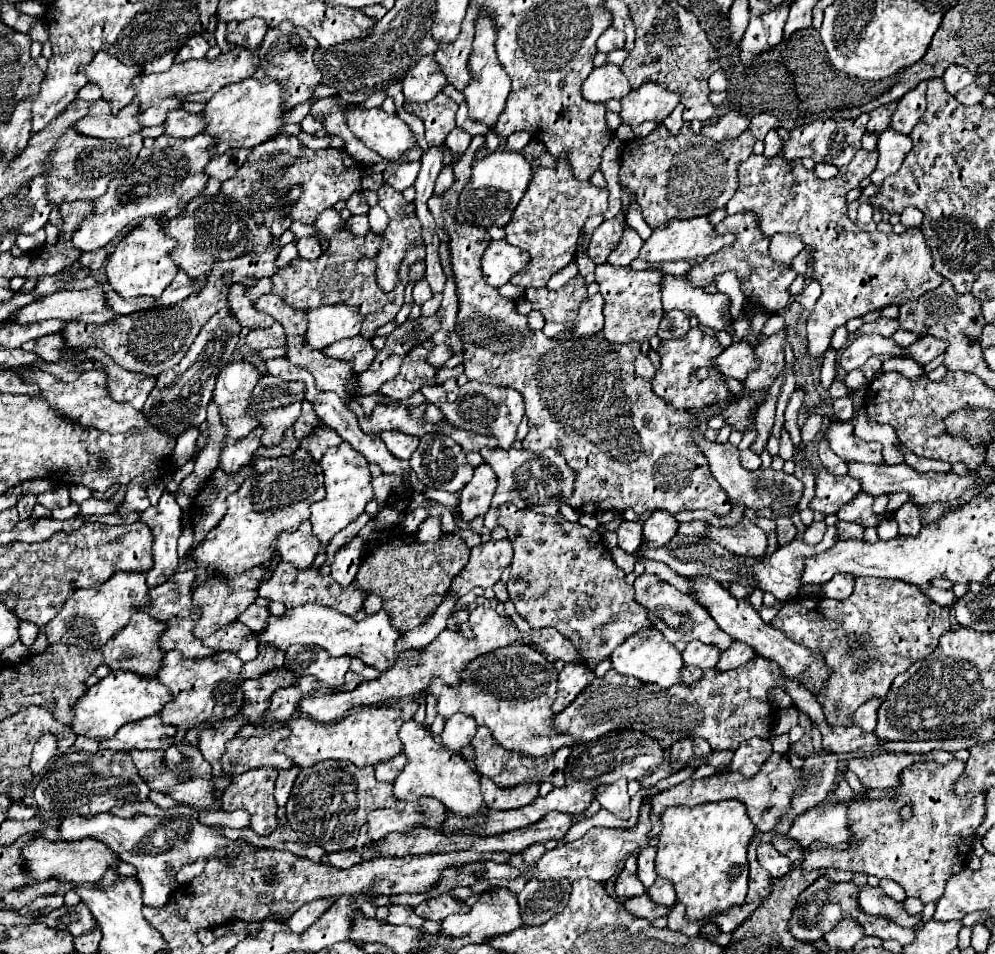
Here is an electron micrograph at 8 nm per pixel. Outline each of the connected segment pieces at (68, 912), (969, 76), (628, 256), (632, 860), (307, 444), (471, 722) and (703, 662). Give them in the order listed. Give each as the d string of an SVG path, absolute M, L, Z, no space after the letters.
M79 903L75 907L59 907L53 909L49 915L39 915L35 921L45 923L49 929L57 931L69 931L73 937L83 935L83 931L91 931L89 927L95 925L93 915L85 903Z
M949 65L941 77L941 81L945 83L945 91L951 95L955 95L963 87L971 85L973 79L975 79L975 73L969 73L965 67L959 67L959 65Z
M629 227L629 229L623 233L619 245L611 251L611 255L609 255L607 261L609 261L611 265L615 265L615 267L619 267L619 265L625 267L625 265L629 265L633 259L637 259L637 253L639 253L641 245L643 245L643 239L637 235L635 229Z
M629 855L629 859L625 861L625 867L615 881L615 891L617 891L617 897L625 897L625 899L645 893L643 883L637 879L637 857L635 855Z
M321 423L321 425L317 425L317 427L313 429L313 433L311 433L309 437L305 437L305 439L299 441L299 447L305 449L313 459L319 459L321 453L323 453L327 447L339 447L341 443L343 443L341 435L339 435L335 429L331 429L329 425Z
M453 715L451 719L445 721L441 743L449 751L461 751L465 745L471 745L475 731L477 731L475 719L467 717L467 715Z
M691 641L687 643L685 651L681 653L683 657L683 665L685 667L699 667L699 669L713 669L717 659L719 659L721 651L717 647L711 647L711 645L705 645L705 643L699 643L699 641Z

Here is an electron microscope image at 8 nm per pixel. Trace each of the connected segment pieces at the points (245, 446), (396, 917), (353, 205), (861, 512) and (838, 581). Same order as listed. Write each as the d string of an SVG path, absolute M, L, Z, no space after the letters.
M257 427L247 437L239 439L239 441L237 439L225 439L223 449L221 449L219 469L227 471L227 473L233 473L233 471L239 471L239 467L249 465L251 459L253 459L253 453L259 447L259 435L261 433L263 431Z
M391 905L387 921L393 925L411 925L411 927L421 927L425 923L425 919L421 919L411 905Z
M357 193L357 195L351 195L351 197L347 199L347 209L349 209L353 215L365 215L365 213L369 211L369 205L367 205L367 201L363 199L363 195Z
M857 493L847 505L843 505L843 507L837 511L837 517L839 517L841 521L857 521L857 523L861 523L863 527L877 525L877 519L875 519L875 513L871 511L871 505L873 505L873 497L871 497L871 495Z
M837 573L833 579L822 585L821 592L831 599L843 600L853 592L855 578L847 573Z

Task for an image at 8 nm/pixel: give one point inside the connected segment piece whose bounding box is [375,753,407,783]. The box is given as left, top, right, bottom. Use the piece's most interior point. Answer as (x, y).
(386, 771)

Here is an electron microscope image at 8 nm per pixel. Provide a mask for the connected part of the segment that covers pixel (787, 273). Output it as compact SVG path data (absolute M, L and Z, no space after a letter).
M737 213L731 217L725 217L721 223L715 225L715 233L723 235L723 233L733 233L737 239L735 243L723 247L721 251L709 255L701 265L693 265L687 275L683 275L693 287L707 287L709 283L715 283L715 279L725 273L725 271L735 271L737 279L741 283L741 291L747 297L747 301L755 301L755 305L767 313L777 313L783 307L789 305L791 293L789 293L789 285L793 283L793 279L797 277L795 269L791 267L779 267L777 263L771 263L771 257L767 255L767 247L769 247L769 239L759 231L757 223L755 223L755 215L747 215L745 213Z

